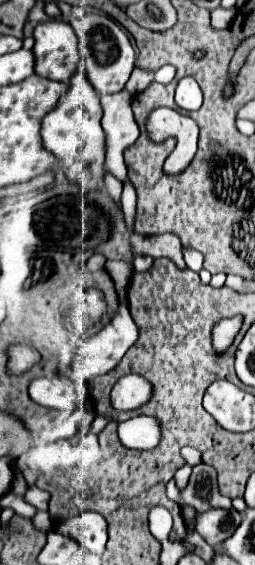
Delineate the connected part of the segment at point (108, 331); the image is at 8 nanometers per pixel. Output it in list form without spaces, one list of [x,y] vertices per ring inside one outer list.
[[[120,300],[118,312],[112,320],[94,336],[90,336],[78,354],[74,356],[72,366],[76,374],[84,374],[84,378],[92,380],[94,376],[110,372],[126,354],[126,350],[138,338],[138,328],[130,318],[128,306]]]

